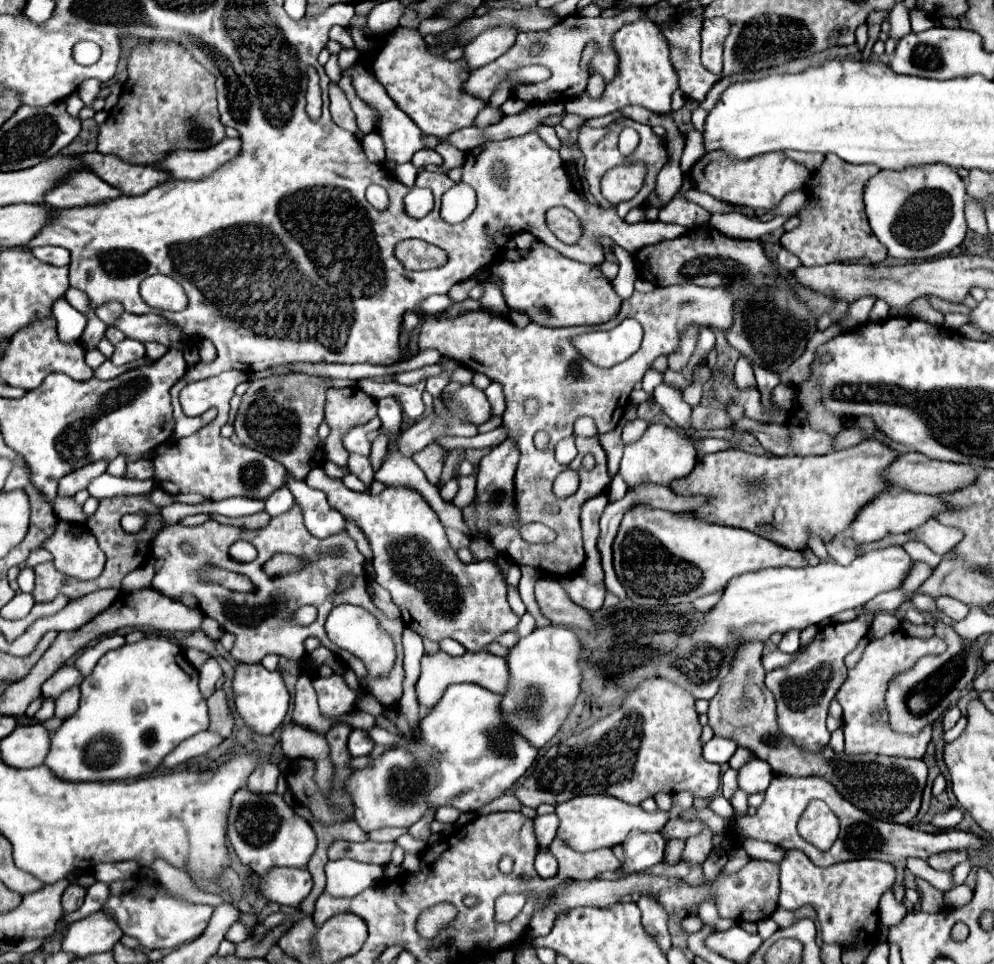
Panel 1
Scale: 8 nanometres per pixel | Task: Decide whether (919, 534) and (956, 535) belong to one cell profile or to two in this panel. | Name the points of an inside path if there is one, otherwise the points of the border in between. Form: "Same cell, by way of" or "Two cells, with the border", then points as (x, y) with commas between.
Same cell, by way of (938, 540)

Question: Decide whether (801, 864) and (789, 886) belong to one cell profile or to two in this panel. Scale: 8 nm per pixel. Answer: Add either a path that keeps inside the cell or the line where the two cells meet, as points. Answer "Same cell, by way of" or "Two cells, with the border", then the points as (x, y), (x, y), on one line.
Same cell, by way of (787, 884)

